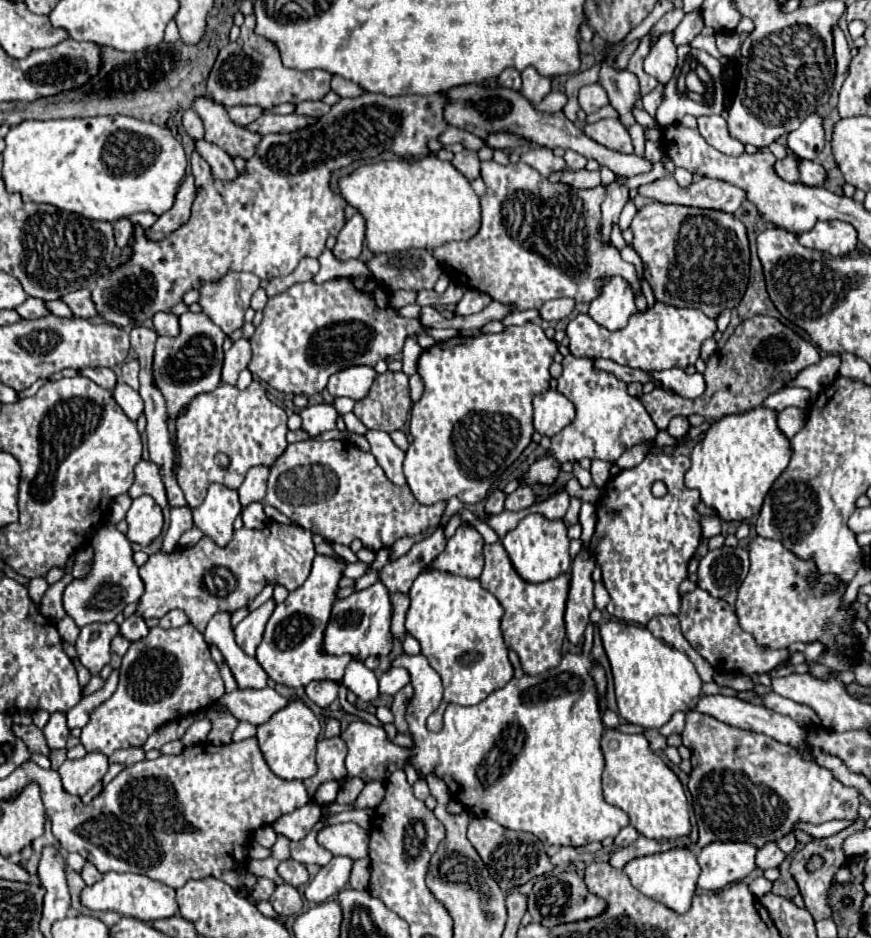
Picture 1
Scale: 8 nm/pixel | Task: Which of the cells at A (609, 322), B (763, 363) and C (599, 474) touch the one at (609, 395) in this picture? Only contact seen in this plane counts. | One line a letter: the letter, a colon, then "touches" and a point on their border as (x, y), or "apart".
A: apart
B: touches (649, 414)
C: touches (602, 459)

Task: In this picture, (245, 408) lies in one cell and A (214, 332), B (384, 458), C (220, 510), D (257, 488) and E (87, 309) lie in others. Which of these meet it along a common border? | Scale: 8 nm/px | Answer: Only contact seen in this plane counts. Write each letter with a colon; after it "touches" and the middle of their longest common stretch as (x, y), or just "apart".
A: touches (204, 392)
B: apart
C: touches (209, 486)
D: touches (252, 467)
E: apart

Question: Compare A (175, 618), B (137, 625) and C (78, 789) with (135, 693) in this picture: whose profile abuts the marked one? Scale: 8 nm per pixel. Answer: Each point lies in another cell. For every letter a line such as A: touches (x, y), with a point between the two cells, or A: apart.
A: touches (172, 627)
B: touches (141, 638)
C: touches (98, 751)

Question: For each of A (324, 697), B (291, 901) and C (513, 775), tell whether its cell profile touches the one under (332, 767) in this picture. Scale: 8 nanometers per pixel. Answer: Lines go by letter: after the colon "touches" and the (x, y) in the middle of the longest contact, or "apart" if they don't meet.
A: apart
B: apart
C: touches (344, 766)

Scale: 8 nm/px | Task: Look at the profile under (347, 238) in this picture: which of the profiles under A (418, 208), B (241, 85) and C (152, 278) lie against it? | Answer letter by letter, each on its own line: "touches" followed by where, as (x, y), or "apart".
A: touches (365, 228)
B: apart
C: touches (341, 228)

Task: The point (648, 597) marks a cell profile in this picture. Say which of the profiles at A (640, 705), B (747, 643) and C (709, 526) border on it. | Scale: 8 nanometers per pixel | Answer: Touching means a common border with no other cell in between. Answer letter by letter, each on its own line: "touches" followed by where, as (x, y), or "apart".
A: touches (630, 623)
B: touches (680, 604)
C: touches (700, 527)

